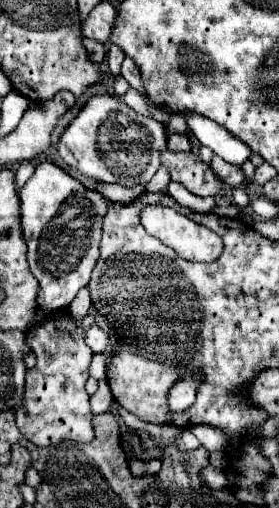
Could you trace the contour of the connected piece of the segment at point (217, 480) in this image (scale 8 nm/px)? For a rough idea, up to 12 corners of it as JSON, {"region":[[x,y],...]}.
{"region":[[215,467],[203,469],[203,481],[211,489],[225,489],[227,477]]}

